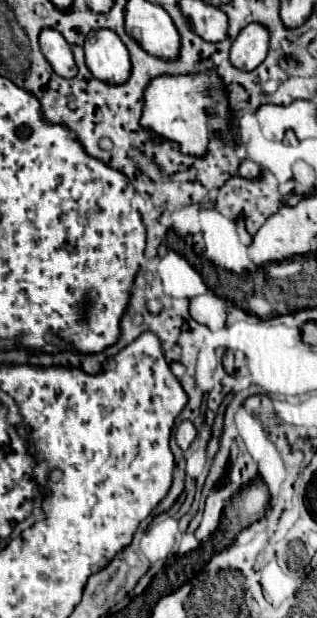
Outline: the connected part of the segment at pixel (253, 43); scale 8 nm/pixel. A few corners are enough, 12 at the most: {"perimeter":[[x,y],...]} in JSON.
{"perimeter":[[245,26],[231,46],[231,64],[255,70],[267,56],[269,32]]}

